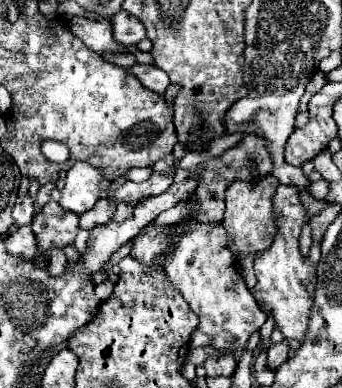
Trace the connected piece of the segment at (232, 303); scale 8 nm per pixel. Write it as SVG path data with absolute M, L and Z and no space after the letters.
M194 224L188 232L180 234L176 248L168 254L168 248L174 244L170 236L172 226L146 226L140 236L134 240L132 256L140 262L164 262L164 272L168 280L182 292L190 310L198 316L198 330L210 336L210 346L222 352L240 352L244 350L252 332L260 330L266 322L266 314L258 308L252 292L246 288L238 264L232 252L226 248L226 232L222 224Z

